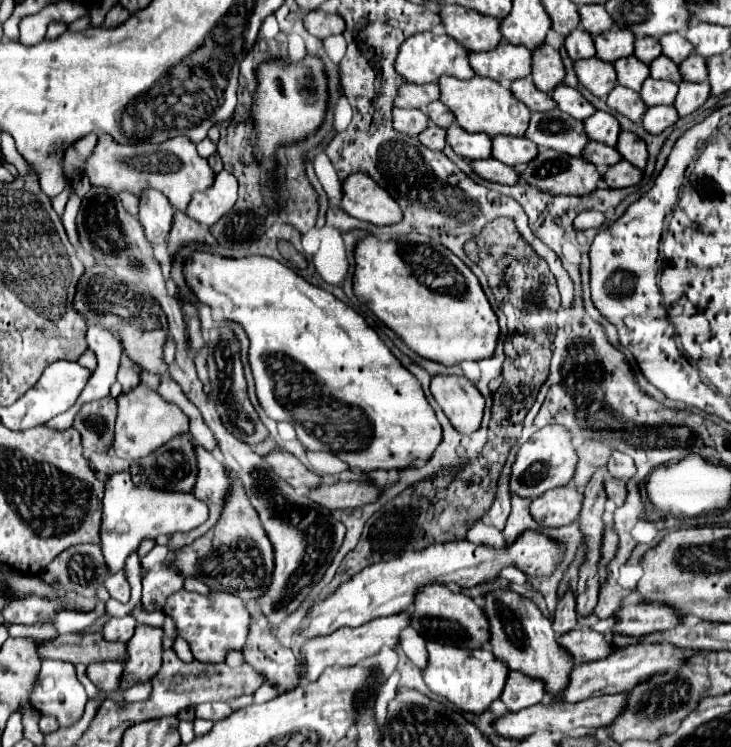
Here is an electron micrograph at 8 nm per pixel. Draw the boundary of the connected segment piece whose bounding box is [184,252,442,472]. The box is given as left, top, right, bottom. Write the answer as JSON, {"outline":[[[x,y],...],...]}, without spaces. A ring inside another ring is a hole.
{"outline":[[[194,252],[184,266],[188,286],[200,302],[222,308],[226,320],[242,324],[250,338],[250,366],[262,408],[274,420],[294,424],[308,450],[336,454],[350,468],[370,472],[376,468],[406,468],[412,460],[428,460],[442,440],[440,422],[428,404],[420,382],[400,364],[366,320],[334,294],[310,284],[292,268],[266,256],[220,258]]]}

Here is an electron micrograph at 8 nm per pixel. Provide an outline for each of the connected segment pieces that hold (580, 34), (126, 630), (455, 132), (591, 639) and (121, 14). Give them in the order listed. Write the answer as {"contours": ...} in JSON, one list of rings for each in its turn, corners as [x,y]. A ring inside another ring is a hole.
{"contours":[[[[576,28],[572,30],[566,40],[564,40],[564,48],[568,52],[568,56],[572,60],[580,60],[580,58],[592,58],[594,56],[594,40],[590,34],[586,34],[586,30]]],[[[132,616],[124,618],[110,618],[104,626],[104,638],[108,642],[128,642],[134,636],[136,630],[136,620]]],[[[454,124],[446,128],[446,140],[452,146],[452,150],[466,160],[480,160],[492,156],[492,140],[486,134],[470,134]]],[[[590,628],[570,630],[562,636],[558,636],[558,644],[574,658],[574,664],[600,660],[612,652],[612,648],[606,646],[604,636]]],[[[116,4],[116,6],[108,12],[108,16],[106,16],[106,20],[104,20],[104,26],[120,26],[122,22],[126,22],[128,16],[130,16],[130,14],[126,14],[126,10],[124,10],[120,4]]]]}

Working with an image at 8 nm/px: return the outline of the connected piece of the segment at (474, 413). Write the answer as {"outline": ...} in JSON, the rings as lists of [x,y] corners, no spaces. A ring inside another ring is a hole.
{"outline":[[[432,376],[430,392],[456,430],[474,432],[480,428],[484,396],[464,376]]]}

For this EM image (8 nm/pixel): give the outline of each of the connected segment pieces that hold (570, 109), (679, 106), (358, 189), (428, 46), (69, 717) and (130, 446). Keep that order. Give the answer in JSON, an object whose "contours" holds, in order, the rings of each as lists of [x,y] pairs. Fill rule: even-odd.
{"contours":[[[[558,84],[558,86],[550,92],[550,96],[554,98],[556,106],[558,106],[562,112],[570,114],[570,116],[576,118],[576,120],[584,120],[584,118],[588,118],[590,114],[596,112],[596,108],[594,108],[576,88],[570,88],[570,86],[566,86],[566,84]]],[[[680,82],[680,90],[678,90],[678,96],[674,100],[674,108],[678,110],[678,116],[684,118],[684,116],[692,114],[694,110],[698,110],[706,102],[708,96],[710,96],[708,82],[702,82],[702,84]]],[[[358,172],[342,182],[342,198],[338,208],[346,214],[378,226],[394,224],[402,218],[398,204],[386,190],[376,186],[370,176]]],[[[420,32],[410,36],[400,48],[396,56],[396,72],[406,80],[414,84],[428,84],[438,82],[442,74],[454,76],[458,80],[468,80],[474,76],[474,70],[468,64],[468,50],[462,48],[456,40],[448,38],[446,34],[434,34],[434,32]]],[[[42,658],[38,682],[34,686],[34,694],[30,694],[30,702],[34,702],[34,710],[38,710],[42,716],[54,716],[58,720],[60,728],[68,728],[82,718],[86,700],[88,700],[88,696],[86,696],[86,690],[76,676],[74,664]]],[[[136,386],[126,394],[120,394],[116,402],[118,402],[118,418],[116,418],[114,452],[118,452],[122,458],[128,460],[144,458],[146,454],[152,454],[158,446],[166,444],[170,438],[178,434],[188,434],[190,428],[188,416],[176,404],[166,402],[158,392],[146,386]]]]}

